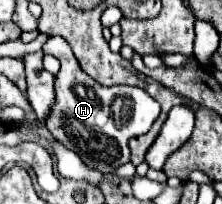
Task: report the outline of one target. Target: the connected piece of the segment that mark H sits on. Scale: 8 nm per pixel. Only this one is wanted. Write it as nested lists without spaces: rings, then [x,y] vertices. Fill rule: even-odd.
[[[52,36],[44,44],[44,52],[60,60],[60,72],[54,82],[54,106],[46,116],[46,128],[68,150],[76,152],[84,164],[102,174],[112,174],[118,166],[130,160],[128,140],[132,136],[146,134],[160,114],[160,104],[146,94],[142,88],[134,86],[102,86],[92,80],[78,64],[68,42],[60,36]]]

